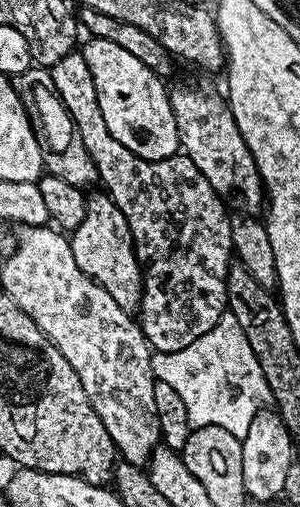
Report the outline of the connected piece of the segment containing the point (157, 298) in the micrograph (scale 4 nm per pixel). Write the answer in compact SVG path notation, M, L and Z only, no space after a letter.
M74 49L67 53L67 57L63 57L63 61L59 61L51 70L55 89L63 105L67 105L67 113L71 113L75 129L79 129L79 137L83 137L83 145L91 161L95 161L100 186L105 186L102 188L113 198L115 205L119 205L133 234L137 259L143 268L139 308L141 331L154 352L187 349L191 341L210 331L227 310L225 278L235 252L231 241L231 215L225 212L226 200L217 195L215 189L211 189L207 177L195 169L184 153L150 163L111 137L111 129L107 129L107 121L103 121L103 112L99 109L99 97L95 93L95 81L91 81L91 69L87 69L87 61L80 50Z

